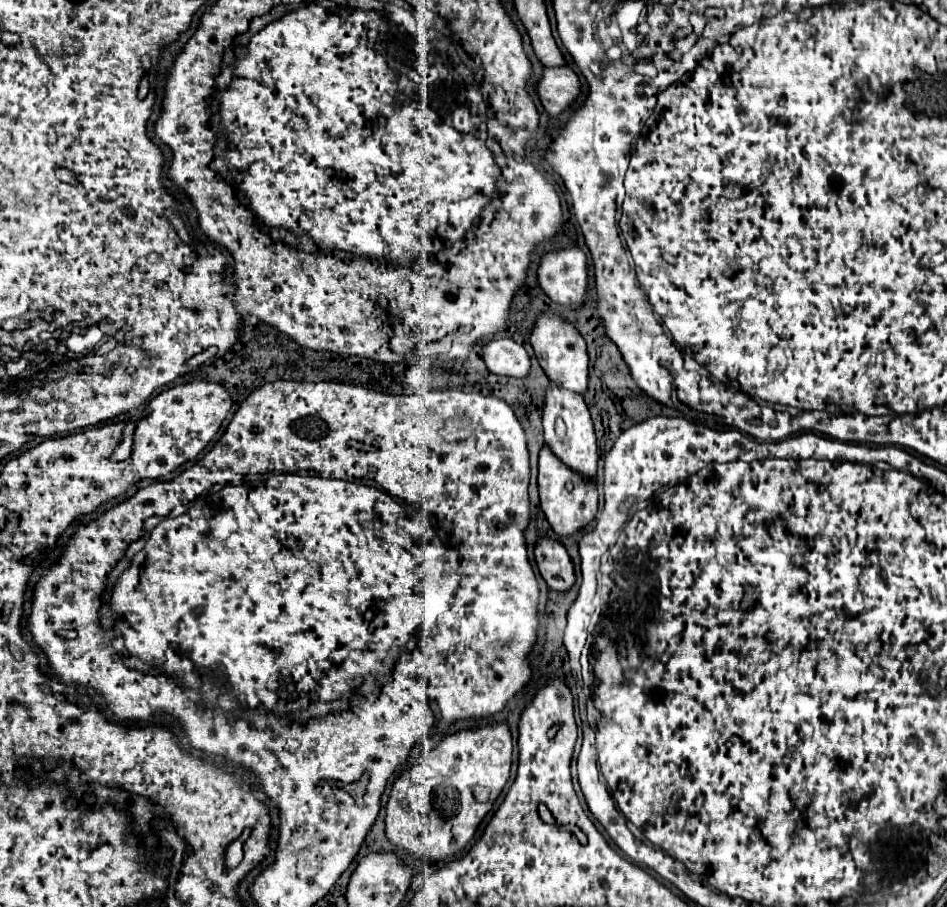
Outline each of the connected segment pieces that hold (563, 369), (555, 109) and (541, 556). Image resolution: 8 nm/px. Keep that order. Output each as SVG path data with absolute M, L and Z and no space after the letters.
M543 312L537 316L537 322L531 330L531 336L529 336L529 342L535 350L535 356L541 364L541 368L545 370L545 374L549 376L549 380L553 384L559 384L559 386L565 386L573 392L579 392L583 394L585 386L587 386L587 376L589 376L589 368L587 368L587 350L585 350L585 340L583 336L575 330L573 324L569 324L567 320L559 318L557 314L549 314L549 312Z
M569 66L543 68L543 74L537 82L537 96L543 108L557 116L563 108L567 108L579 94L579 78Z
M539 536L535 544L535 562L549 588L557 592L567 592L573 586L573 562L561 542L547 536Z

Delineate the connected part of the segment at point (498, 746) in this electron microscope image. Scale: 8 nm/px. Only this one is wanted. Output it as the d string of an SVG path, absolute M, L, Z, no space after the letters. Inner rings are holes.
M495 722L495 724L485 724L479 728L467 728L459 730L455 734L445 736L439 746L423 752L413 766L403 772L389 794L387 800L387 838L395 844L411 852L415 858L421 858L425 862L439 862L445 860L457 852L461 852L467 842L473 838L477 826L485 818L485 814L491 810L493 802L501 794L503 786L509 780L509 768L511 768L511 732L507 724ZM483 786L489 788L487 800L479 800L475 796L475 788Z

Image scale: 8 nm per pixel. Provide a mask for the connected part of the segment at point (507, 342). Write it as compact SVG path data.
M493 338L483 346L483 360L493 374L525 378L531 362L525 348L511 338Z

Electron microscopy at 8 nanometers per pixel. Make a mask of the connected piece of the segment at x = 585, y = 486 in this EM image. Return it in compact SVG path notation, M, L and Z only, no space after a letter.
M543 444L539 452L539 498L541 498L541 508L559 536L571 536L583 526L587 526L595 514L597 514L597 486L591 478L585 478L583 474L571 470L567 464L563 464L551 450L549 446Z

